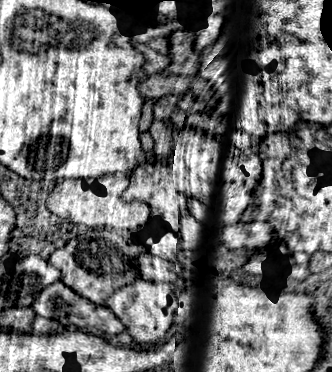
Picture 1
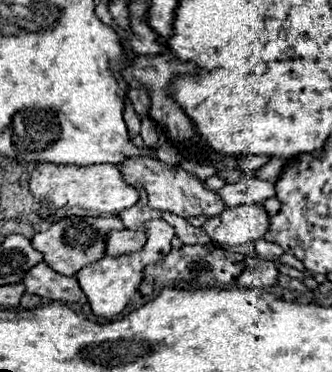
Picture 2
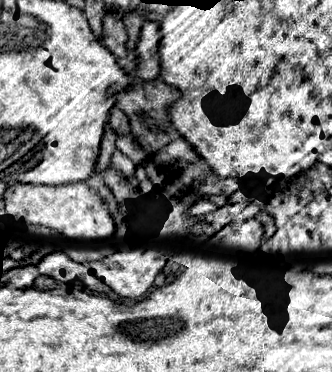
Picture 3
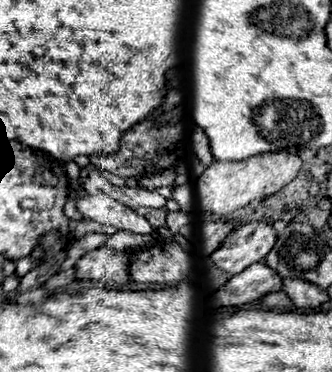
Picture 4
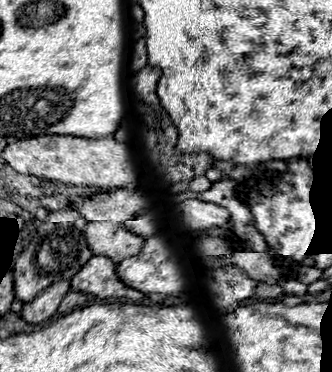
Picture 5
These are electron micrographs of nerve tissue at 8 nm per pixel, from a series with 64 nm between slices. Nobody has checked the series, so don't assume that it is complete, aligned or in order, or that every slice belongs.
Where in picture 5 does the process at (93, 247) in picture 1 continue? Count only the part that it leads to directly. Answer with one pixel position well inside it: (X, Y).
(108, 237)

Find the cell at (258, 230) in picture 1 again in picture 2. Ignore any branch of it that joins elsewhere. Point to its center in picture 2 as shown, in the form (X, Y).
(268, 252)

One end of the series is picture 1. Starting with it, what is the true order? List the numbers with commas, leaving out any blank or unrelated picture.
1, 2, 3, 4, 5

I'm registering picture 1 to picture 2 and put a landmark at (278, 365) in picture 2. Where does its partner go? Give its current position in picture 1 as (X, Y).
(236, 348)

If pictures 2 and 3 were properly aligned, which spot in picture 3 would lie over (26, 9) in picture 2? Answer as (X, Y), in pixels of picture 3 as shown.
(18, 26)

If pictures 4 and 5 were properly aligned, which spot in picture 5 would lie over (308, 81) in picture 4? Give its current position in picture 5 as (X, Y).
(9, 75)

